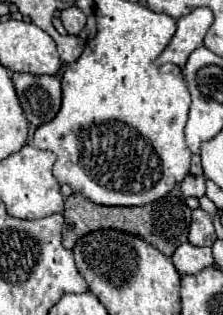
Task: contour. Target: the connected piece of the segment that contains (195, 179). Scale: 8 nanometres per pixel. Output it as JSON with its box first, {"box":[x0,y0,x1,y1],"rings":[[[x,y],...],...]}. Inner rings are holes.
{"box":[180,175,206,197],"rings":[[[186,175],[180,183],[184,197],[202,197],[206,193],[206,177],[204,175]]]}

